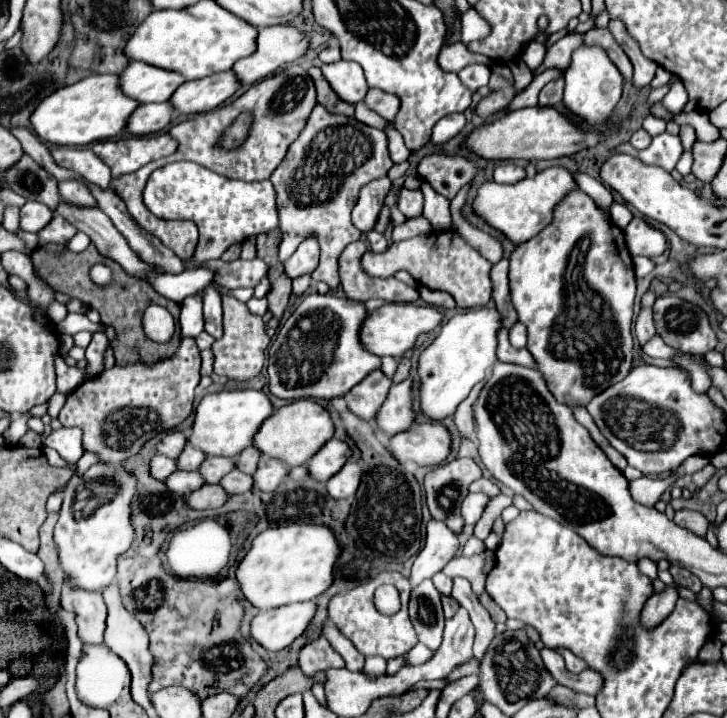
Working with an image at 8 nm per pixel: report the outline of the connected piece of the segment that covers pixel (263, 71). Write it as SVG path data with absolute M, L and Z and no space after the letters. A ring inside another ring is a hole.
M274 25L260 29L258 51L234 65L234 71L242 83L256 83L262 77L272 75L286 63L292 63L306 55L310 39L294 25Z

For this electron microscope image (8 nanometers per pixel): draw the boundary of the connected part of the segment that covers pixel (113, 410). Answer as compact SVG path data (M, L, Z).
M182 339L182 345L178 347L176 355L172 359L166 359L158 365L128 365L112 369L106 369L98 377L82 383L76 391L72 391L66 399L66 405L62 407L58 419L64 427L80 427L84 431L84 449L96 451L100 455L102 463L122 463L130 455L136 455L140 447L156 437L162 431L178 427L190 413L194 403L194 389L200 383L200 349L198 345L192 347L192 339Z

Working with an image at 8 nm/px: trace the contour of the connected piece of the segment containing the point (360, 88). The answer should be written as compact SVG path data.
M336 61L330 65L322 65L322 75L338 93L338 97L346 103L356 105L368 93L364 71L354 61Z

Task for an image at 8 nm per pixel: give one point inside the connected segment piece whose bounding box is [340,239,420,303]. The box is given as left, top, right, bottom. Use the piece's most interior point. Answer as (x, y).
(358, 285)

